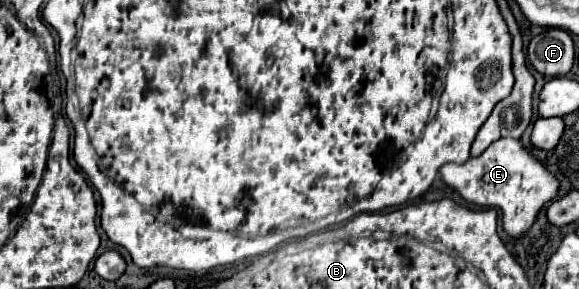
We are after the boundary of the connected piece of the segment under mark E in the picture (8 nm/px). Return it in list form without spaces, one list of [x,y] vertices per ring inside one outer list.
[[[498,139],[494,141],[482,157],[472,157],[462,165],[442,165],[438,171],[440,179],[458,195],[462,195],[468,203],[474,203],[478,207],[490,207],[502,211],[502,227],[504,231],[518,239],[530,231],[534,225],[540,209],[554,201],[560,189],[560,181],[550,169],[536,159],[520,139]]]

